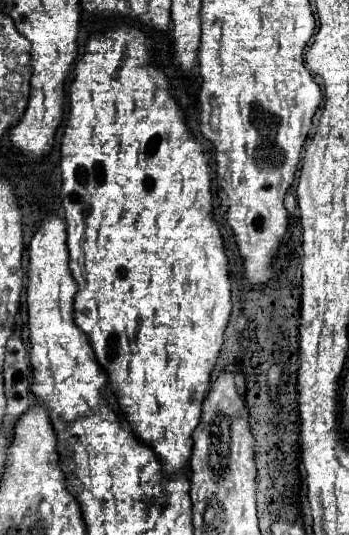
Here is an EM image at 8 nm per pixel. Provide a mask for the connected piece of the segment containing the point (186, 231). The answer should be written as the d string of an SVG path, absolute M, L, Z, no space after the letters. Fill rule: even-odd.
M121 25L111 29L111 33L101 33L87 41L85 55L75 67L75 79L69 85L69 121L65 127L65 135L61 141L61 203L65 209L65 225L67 225L67 249L69 249L69 269L77 283L75 293L75 323L87 335L97 363L107 369L111 391L115 393L123 415L127 417L133 435L151 447L159 457L161 471L165 475L185 473L189 469L191 449L193 449L193 431L201 421L203 401L209 393L211 373L219 359L219 351L223 345L223 331L227 327L231 315L231 283L229 283L229 267L227 255L223 247L223 239L219 227L213 221L211 207L211 171L209 171L209 155L203 153L201 143L189 133L185 125L185 117L181 107L175 103L167 77L163 69L151 63L151 39L145 31L129 25Z

